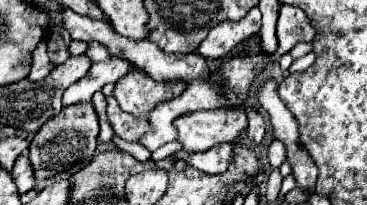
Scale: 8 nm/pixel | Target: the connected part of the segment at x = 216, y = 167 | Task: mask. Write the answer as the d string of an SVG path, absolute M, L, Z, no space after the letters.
M233 144L213 146L213 150L205 150L203 154L191 154L191 156L183 150L179 150L172 156L185 160L189 166L193 166L205 174L221 174L233 162Z

